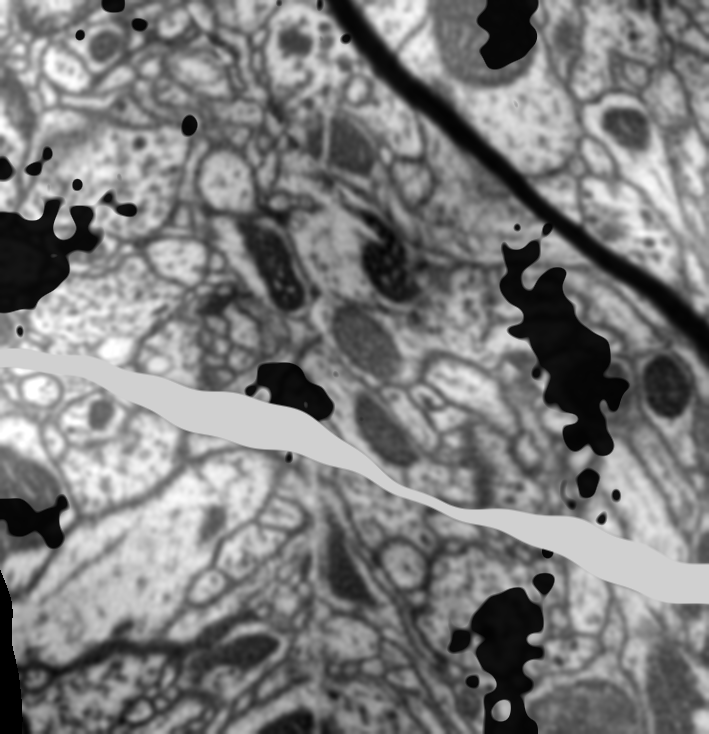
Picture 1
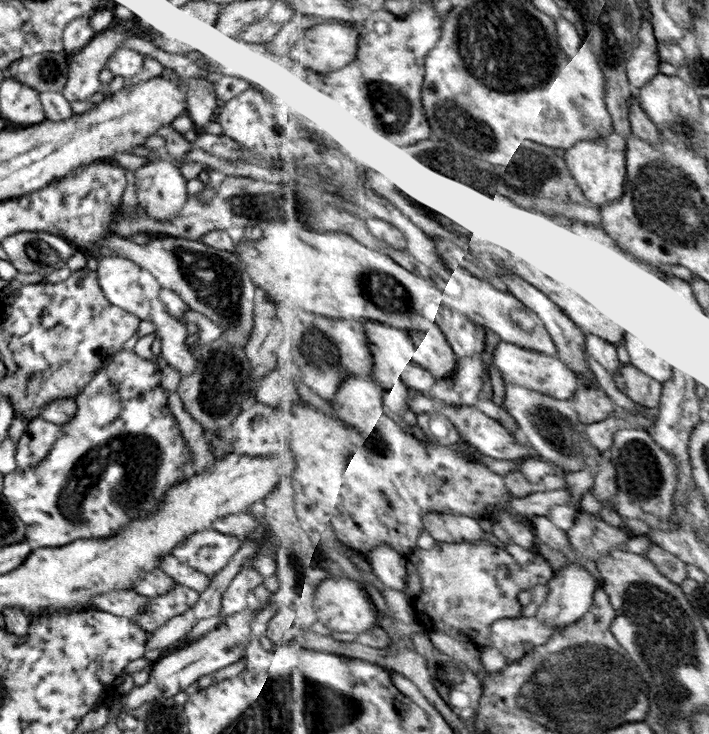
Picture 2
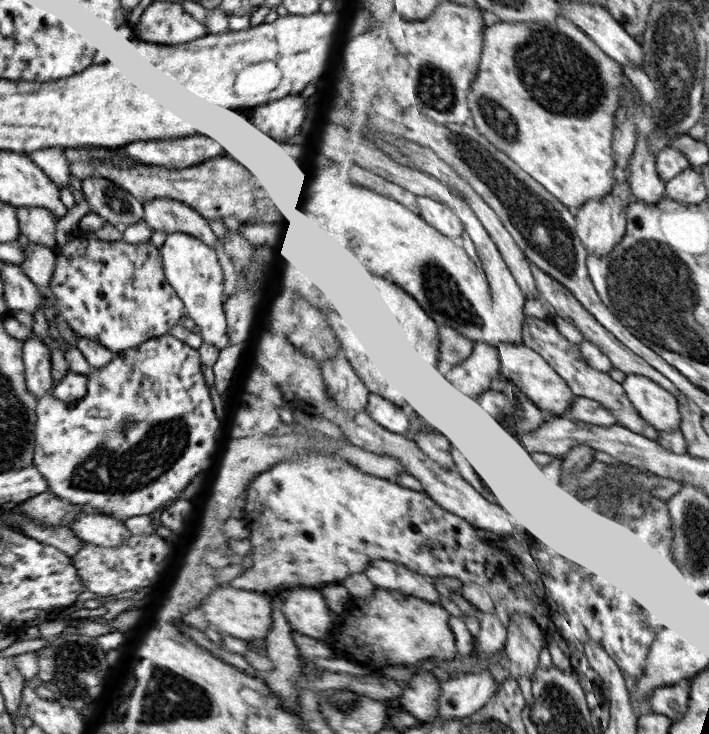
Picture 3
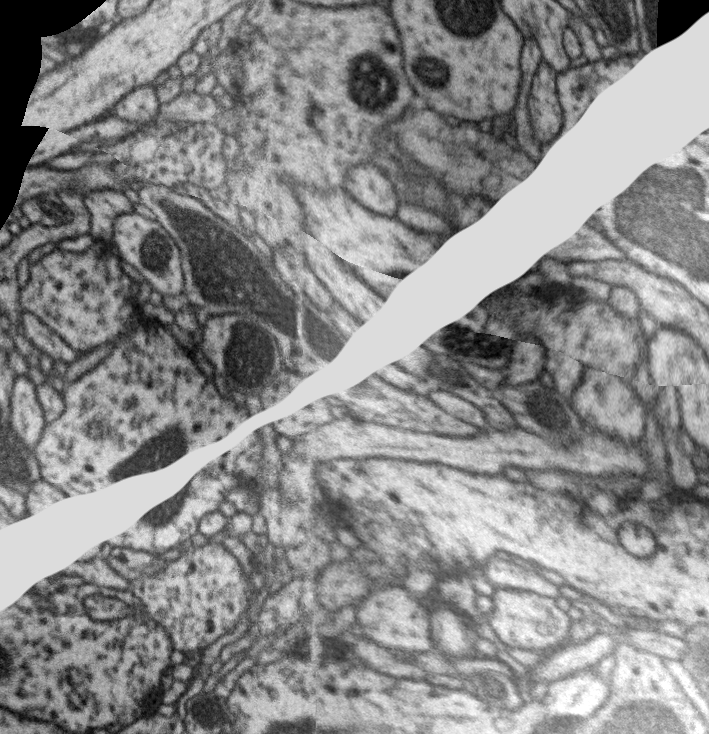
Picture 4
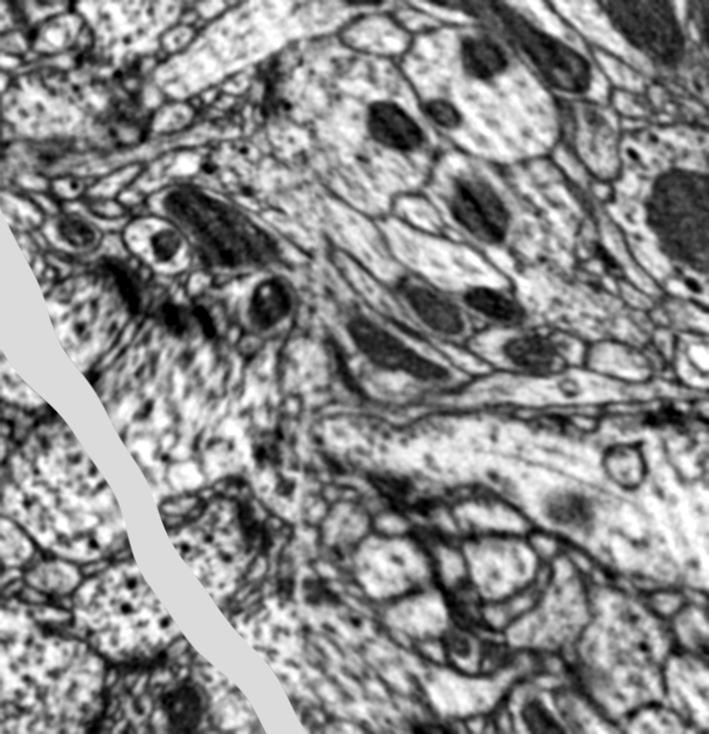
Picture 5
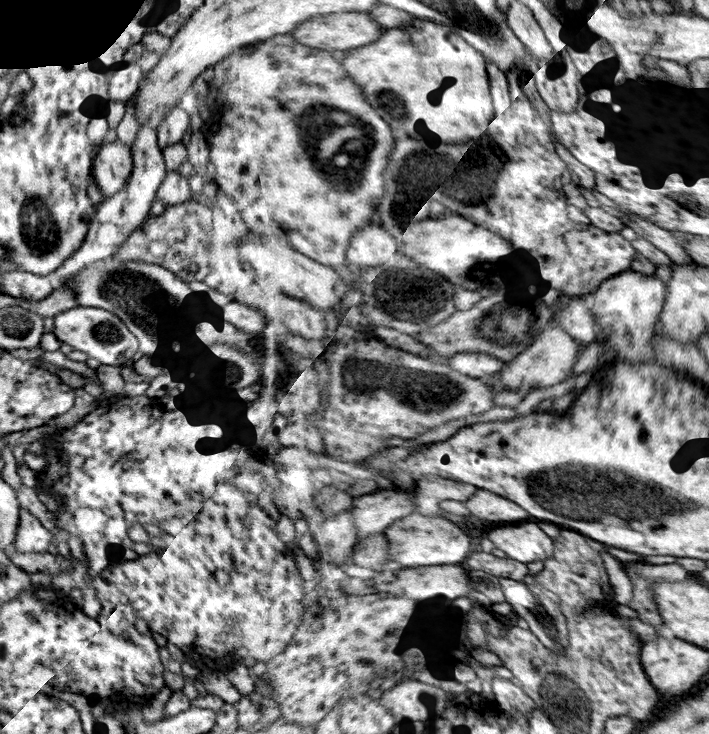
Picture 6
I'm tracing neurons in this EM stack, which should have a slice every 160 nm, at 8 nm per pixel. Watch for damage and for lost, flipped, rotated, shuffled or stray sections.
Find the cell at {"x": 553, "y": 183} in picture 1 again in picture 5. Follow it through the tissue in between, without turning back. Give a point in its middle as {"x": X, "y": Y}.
{"x": 598, "y": 128}

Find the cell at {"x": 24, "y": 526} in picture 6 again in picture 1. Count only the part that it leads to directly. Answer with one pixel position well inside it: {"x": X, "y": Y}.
{"x": 19, "y": 571}

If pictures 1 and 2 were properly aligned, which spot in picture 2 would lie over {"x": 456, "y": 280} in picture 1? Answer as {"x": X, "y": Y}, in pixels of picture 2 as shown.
{"x": 469, "y": 287}

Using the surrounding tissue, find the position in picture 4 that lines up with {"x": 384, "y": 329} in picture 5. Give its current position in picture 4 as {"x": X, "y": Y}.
{"x": 387, "y": 387}

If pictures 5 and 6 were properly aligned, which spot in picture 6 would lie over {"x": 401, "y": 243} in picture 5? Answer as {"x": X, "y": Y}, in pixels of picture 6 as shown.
{"x": 354, "y": 280}

